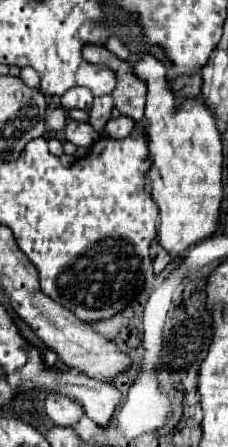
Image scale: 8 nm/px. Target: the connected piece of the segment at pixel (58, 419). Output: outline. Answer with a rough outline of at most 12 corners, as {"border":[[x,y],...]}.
{"border":[[49,393],[45,413],[55,425],[71,427],[83,407],[67,395]]}

